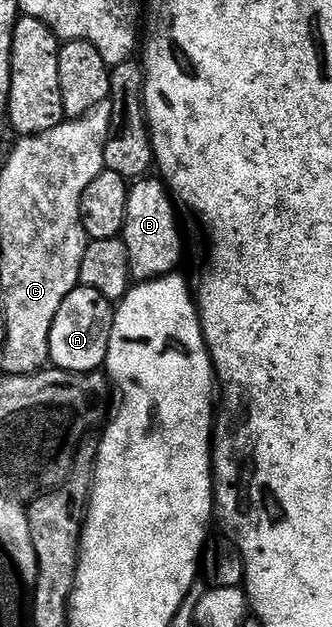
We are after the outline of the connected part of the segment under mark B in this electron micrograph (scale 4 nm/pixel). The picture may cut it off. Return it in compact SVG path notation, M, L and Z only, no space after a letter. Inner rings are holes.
M144 176L136 179L130 185L129 188L129 199L127 200L127 220L125 221L125 229L123 231L123 237L125 243L127 244L127 256L129 257L129 273L131 275L132 281L134 283L139 282L152 282L154 278L163 278L167 274L174 273L178 269L177 266L181 262L181 230L177 227L177 214L173 211L173 206L175 207L174 199L171 197L171 191L168 186L165 185L164 181L160 177L154 176Z

